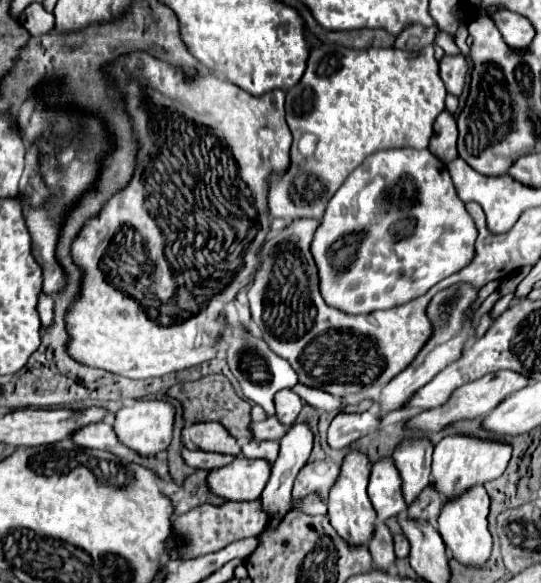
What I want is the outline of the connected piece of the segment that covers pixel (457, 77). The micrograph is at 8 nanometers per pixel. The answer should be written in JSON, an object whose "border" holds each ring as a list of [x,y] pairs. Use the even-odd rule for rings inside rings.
{"border":[[[444,55],[440,59],[440,77],[448,89],[448,93],[460,95],[462,85],[464,85],[464,75],[466,75],[466,59],[462,55]]]}

